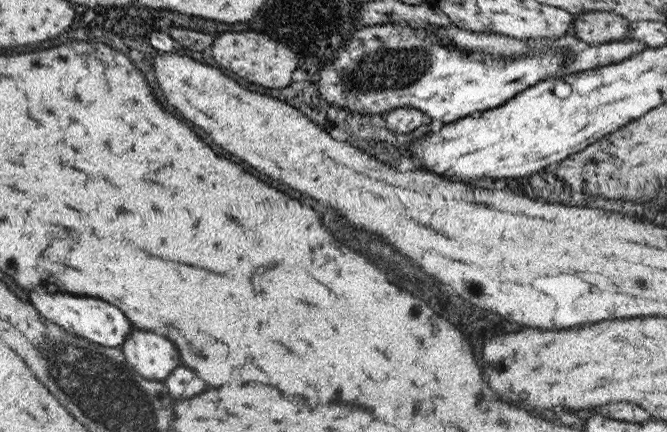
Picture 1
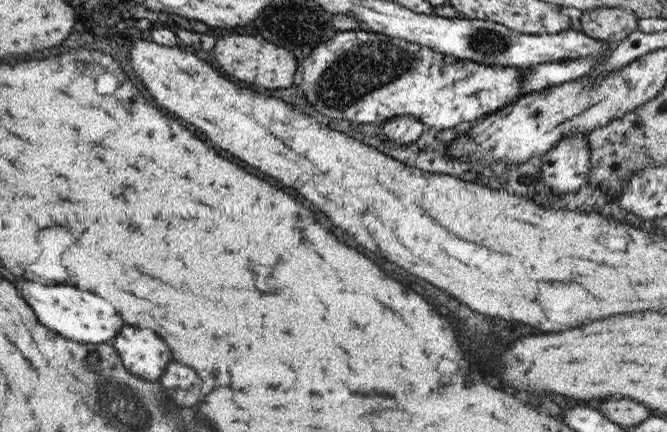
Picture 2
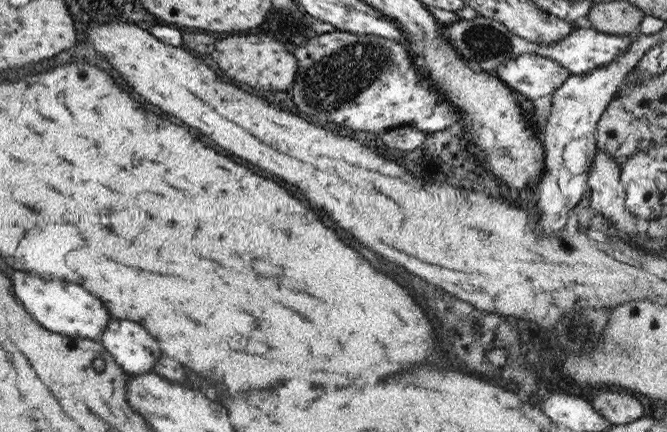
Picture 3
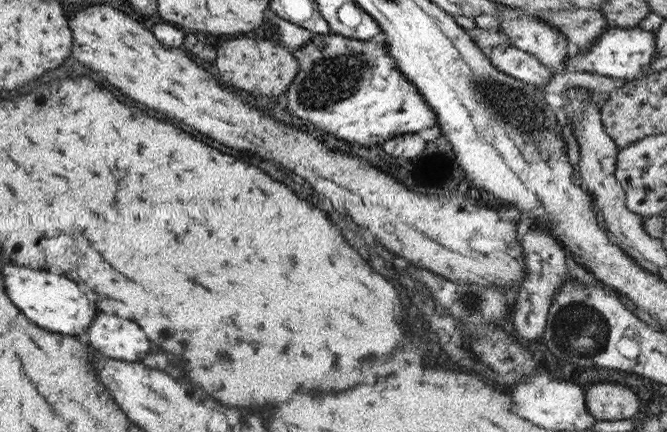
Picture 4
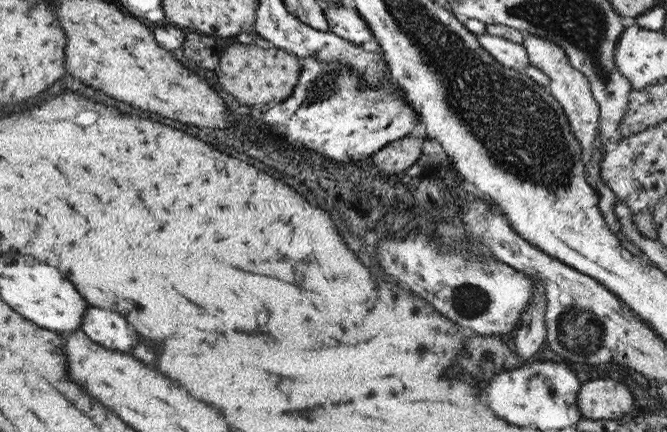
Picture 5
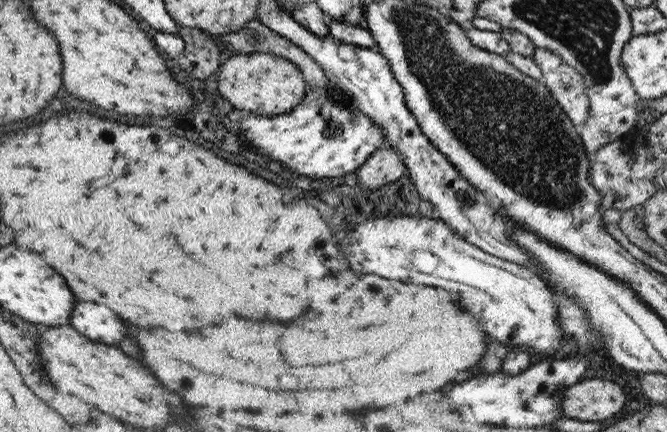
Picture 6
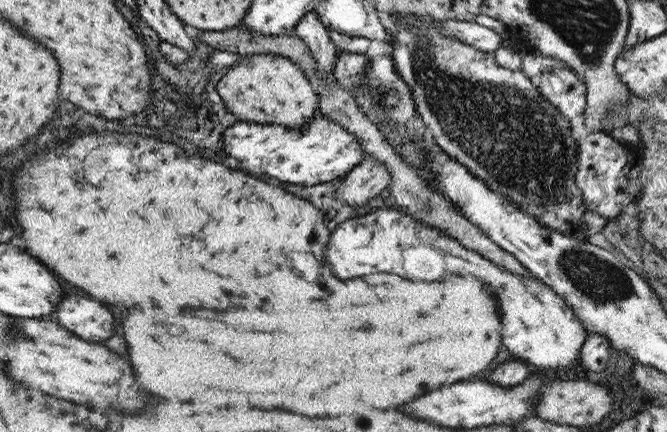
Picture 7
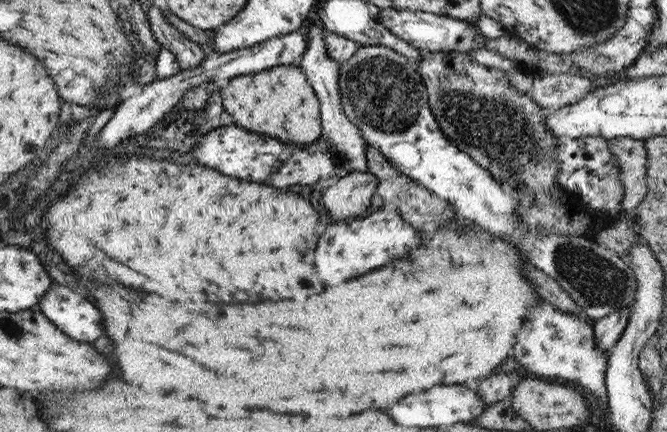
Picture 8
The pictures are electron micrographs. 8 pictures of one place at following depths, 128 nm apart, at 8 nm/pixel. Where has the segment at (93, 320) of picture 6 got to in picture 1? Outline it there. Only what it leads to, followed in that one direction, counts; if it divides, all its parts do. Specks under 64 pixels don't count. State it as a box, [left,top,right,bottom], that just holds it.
[121,332,179,381]

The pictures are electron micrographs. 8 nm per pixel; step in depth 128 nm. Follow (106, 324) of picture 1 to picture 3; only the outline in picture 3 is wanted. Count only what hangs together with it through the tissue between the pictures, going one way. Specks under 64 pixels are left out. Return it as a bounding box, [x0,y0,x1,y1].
[11,272,109,338]

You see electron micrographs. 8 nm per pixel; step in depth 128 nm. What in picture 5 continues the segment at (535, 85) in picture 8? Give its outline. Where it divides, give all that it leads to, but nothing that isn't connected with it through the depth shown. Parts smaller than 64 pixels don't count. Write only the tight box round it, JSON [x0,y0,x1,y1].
[521,33,600,166]

